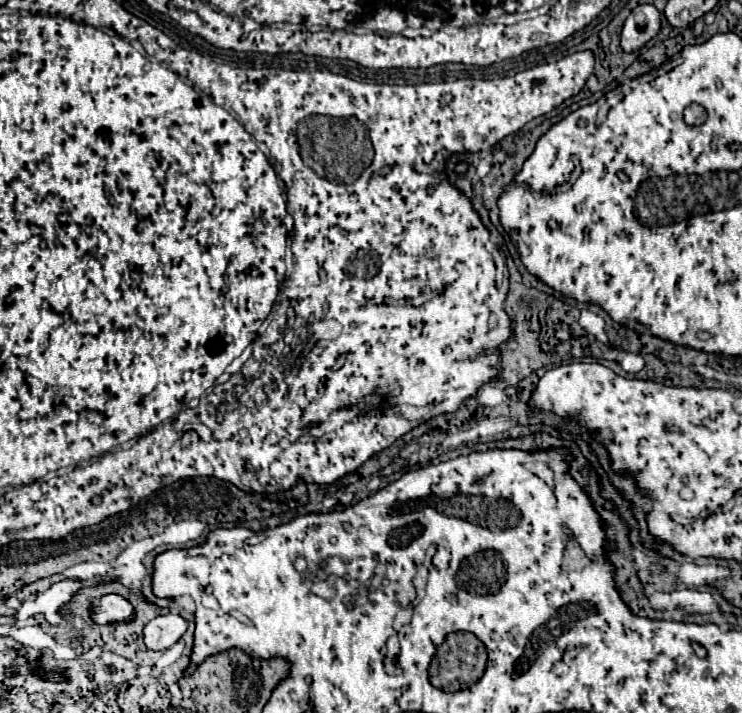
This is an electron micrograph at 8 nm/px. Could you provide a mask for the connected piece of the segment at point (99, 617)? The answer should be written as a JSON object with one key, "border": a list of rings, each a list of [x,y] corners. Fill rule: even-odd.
{"border":[[[107,594],[99,600],[99,606],[93,610],[93,620],[97,624],[111,624],[117,620],[129,620],[133,618],[131,604],[117,596],[117,594]]]}

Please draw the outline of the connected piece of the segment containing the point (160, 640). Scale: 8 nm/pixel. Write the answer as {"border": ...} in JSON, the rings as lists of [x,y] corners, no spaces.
{"border":[[[167,614],[155,618],[155,624],[151,624],[151,634],[145,636],[145,644],[151,650],[165,650],[171,644],[175,644],[183,632],[187,630],[187,622],[177,614]]]}

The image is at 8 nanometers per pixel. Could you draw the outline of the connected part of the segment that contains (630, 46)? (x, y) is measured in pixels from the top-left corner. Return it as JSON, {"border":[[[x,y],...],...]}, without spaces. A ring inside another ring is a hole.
{"border":[[[641,4],[635,10],[637,12],[625,20],[620,34],[620,44],[625,52],[633,52],[645,46],[661,27],[661,15],[655,6]]]}

